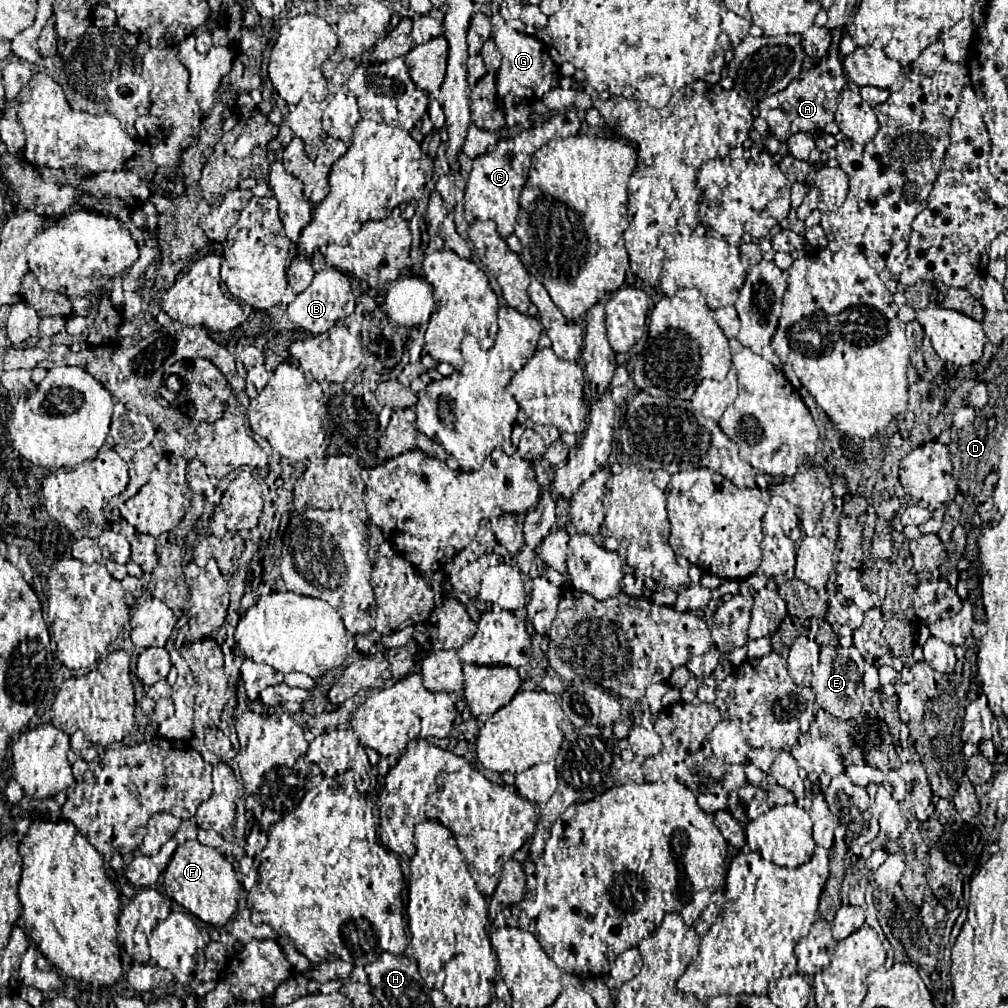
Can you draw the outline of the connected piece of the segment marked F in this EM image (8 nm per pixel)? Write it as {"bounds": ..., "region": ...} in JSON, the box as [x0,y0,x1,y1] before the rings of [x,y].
{"bounds":[162,840,242,926],"region":[[[188,840],[176,848],[170,864],[162,874],[164,892],[184,910],[212,926],[225,926],[237,910],[242,888],[232,864],[218,854],[216,848],[204,846],[198,840]]]}

